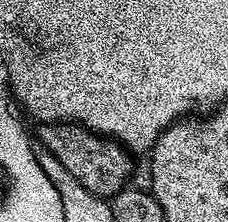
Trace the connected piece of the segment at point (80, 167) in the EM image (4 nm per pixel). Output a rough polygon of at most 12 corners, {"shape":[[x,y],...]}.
{"shape":[[45,124],[44,151],[61,156],[87,192],[112,198],[134,157],[80,124]]}

